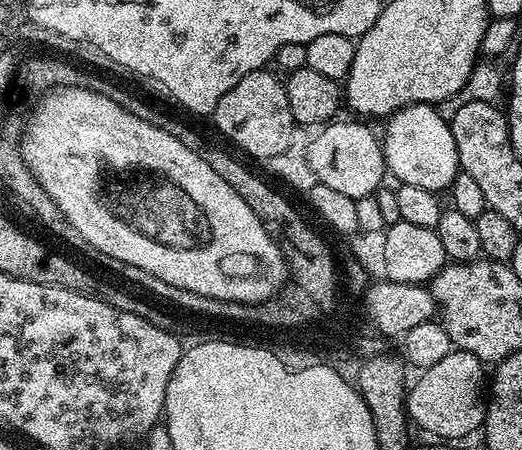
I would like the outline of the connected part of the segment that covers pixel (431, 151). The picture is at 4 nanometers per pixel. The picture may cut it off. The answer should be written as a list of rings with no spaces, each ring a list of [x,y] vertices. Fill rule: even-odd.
[[[418,102],[405,106],[386,119],[387,131],[382,131],[383,160],[386,169],[399,184],[417,184],[425,188],[443,192],[450,187],[456,174],[460,173],[457,144],[453,140],[451,123],[438,114],[434,105]]]

